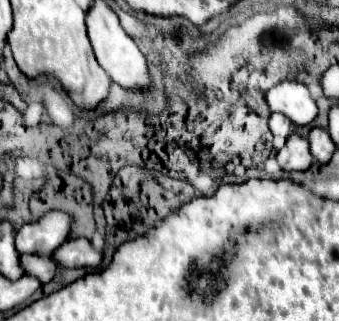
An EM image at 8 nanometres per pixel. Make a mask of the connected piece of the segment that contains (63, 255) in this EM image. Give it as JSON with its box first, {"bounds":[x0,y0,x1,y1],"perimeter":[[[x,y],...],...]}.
{"bounds":[51,238,101,268],"perimeter":[[[71,238],[65,244],[61,244],[61,248],[57,248],[57,252],[51,254],[53,262],[57,266],[65,266],[65,268],[97,268],[101,264],[101,254],[95,252],[89,244],[87,238]]]}

